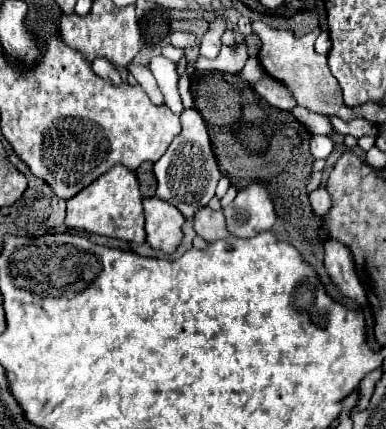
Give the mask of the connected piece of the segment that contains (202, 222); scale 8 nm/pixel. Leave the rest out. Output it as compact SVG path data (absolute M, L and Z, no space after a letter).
M209 207L195 213L195 231L207 243L219 239L231 239L233 235L225 229L225 215L223 211L211 211Z

